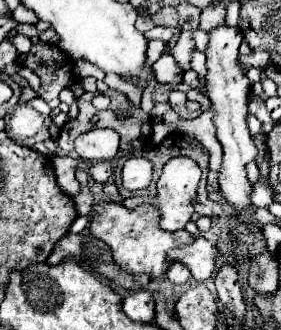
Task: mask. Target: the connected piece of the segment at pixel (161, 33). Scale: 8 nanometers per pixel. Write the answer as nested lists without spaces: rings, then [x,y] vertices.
[[[176,25],[176,27],[154,27],[152,31],[146,31],[144,37],[148,37],[148,39],[162,39],[164,43],[168,43],[176,33],[182,33],[180,25]]]

